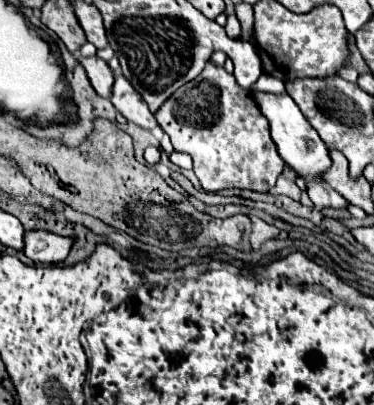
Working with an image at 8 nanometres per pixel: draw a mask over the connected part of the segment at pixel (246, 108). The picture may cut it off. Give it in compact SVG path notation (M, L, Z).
M207 62L201 76L187 82L169 100L165 100L163 106L157 110L155 118L169 134L173 148L177 152L187 152L193 158L193 170L205 192L217 192L225 188L269 192L275 186L277 176L283 172L285 162L279 156L275 142L271 140L269 120L261 114L251 92L241 90L233 74L227 74L225 68L215 66L213 62Z

